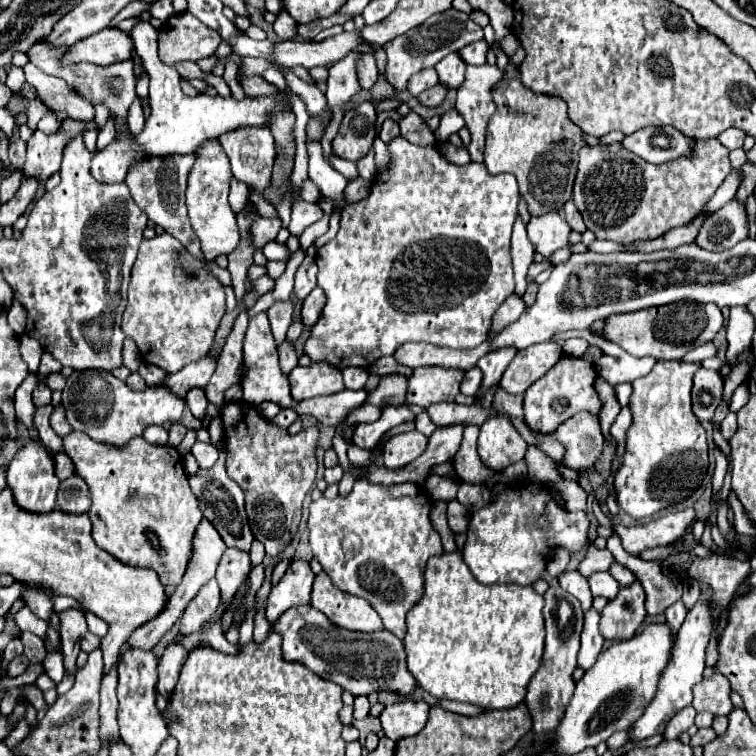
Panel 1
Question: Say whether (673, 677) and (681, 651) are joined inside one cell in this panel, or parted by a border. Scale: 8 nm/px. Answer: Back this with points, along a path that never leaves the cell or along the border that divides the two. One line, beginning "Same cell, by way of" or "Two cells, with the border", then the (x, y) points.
Same cell, by way of (673, 673)

